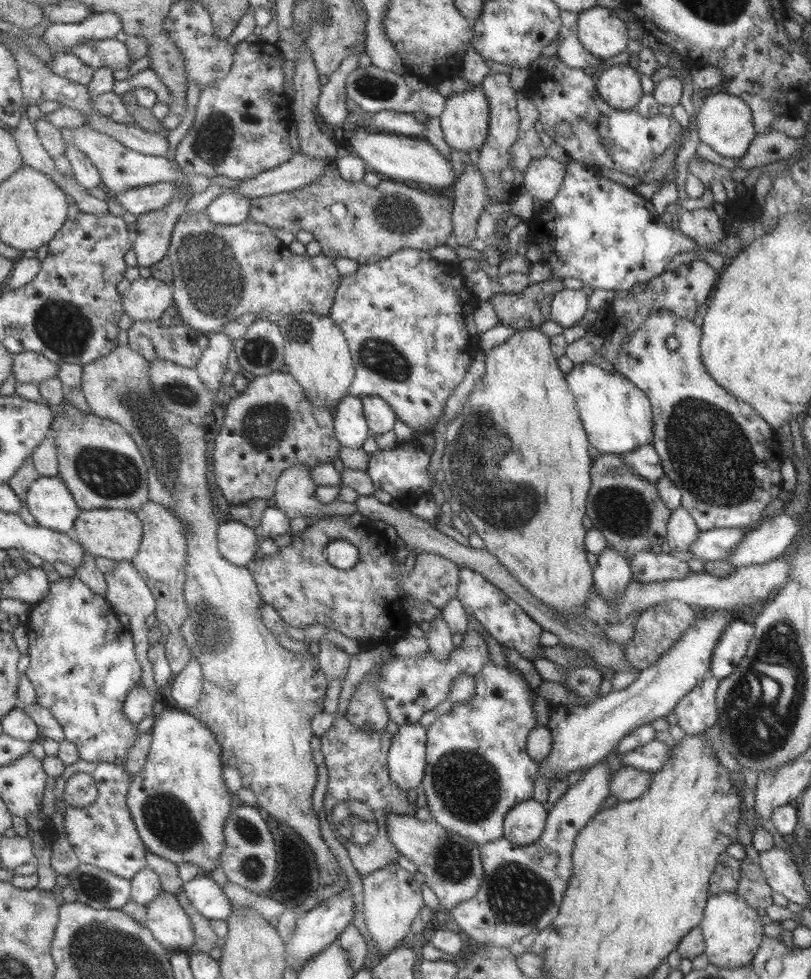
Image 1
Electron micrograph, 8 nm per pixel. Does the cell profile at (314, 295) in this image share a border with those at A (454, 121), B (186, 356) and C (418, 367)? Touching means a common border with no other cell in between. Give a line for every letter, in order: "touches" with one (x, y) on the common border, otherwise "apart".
A: apart
B: touches (187, 326)
C: touches (334, 296)

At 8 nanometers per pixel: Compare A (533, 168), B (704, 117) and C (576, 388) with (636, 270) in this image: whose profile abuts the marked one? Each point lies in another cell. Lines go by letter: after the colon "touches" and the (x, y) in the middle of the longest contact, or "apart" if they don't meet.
A: touches (559, 186)
B: apart
C: apart

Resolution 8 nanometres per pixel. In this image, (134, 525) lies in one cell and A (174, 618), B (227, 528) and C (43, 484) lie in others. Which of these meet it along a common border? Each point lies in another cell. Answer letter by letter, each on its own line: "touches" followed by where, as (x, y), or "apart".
A: touches (140, 534)
B: apart
C: touches (73, 520)

